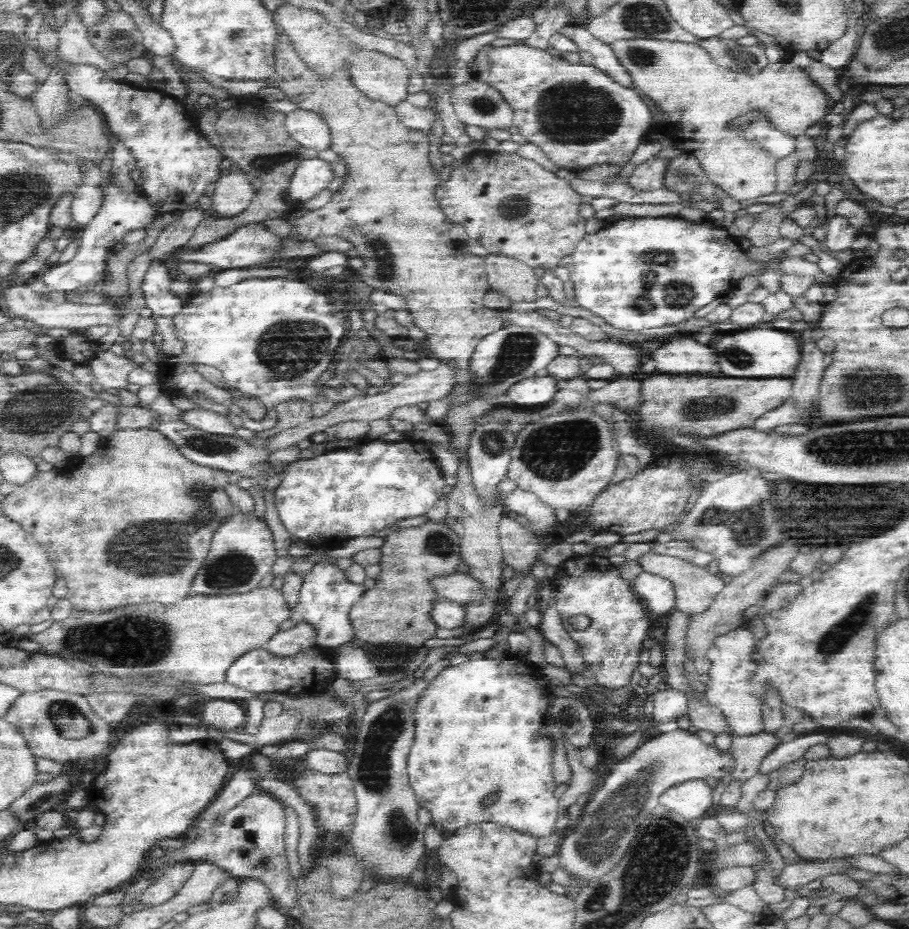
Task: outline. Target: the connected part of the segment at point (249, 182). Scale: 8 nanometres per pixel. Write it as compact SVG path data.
M242 170L222 173L210 194L212 210L221 218L234 217L246 210L255 197L254 180Z

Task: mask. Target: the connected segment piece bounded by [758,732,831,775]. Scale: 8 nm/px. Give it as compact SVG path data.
M809 732L802 734L795 740L790 742L784 742L776 746L776 748L768 753L761 761L758 772L760 774L772 774L776 772L778 768L794 762L805 756L805 752L814 745L822 744L830 739L831 737L822 733Z

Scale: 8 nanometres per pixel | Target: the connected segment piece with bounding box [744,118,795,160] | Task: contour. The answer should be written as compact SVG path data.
M764 118L750 122L748 130L744 132L748 138L756 138L756 141L760 141L760 145L764 145L776 160L792 154L795 150L795 137L780 132Z

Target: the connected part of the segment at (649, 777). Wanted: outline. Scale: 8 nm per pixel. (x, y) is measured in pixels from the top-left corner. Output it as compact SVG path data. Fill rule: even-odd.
M680 728L641 742L635 751L620 759L611 768L611 772L604 776L602 786L592 791L586 806L581 809L581 816L575 822L576 828L566 838L562 838L557 851L557 857L560 858L560 869L566 871L573 882L586 885L592 880L606 877L625 858L629 850L628 846L637 836L638 826L648 819L660 805L660 794L664 794L669 787L688 779L714 777L720 780L732 774L733 764L733 758L718 749L713 742L706 744L695 733Z

